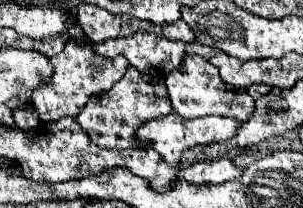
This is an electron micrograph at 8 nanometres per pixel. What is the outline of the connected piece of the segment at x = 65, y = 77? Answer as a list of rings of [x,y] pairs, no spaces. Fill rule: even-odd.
[[[67,42],[63,52],[49,60],[53,64],[53,76],[47,79],[31,96],[31,106],[39,114],[41,122],[57,122],[63,116],[77,116],[91,96],[107,92],[117,80],[123,78],[127,70],[127,58],[103,58],[95,54],[89,46],[79,46],[75,42]]]

